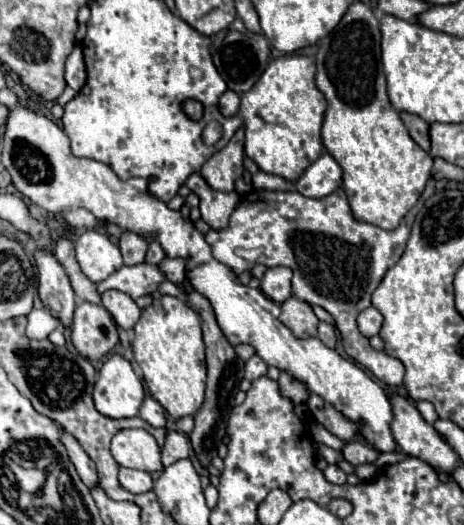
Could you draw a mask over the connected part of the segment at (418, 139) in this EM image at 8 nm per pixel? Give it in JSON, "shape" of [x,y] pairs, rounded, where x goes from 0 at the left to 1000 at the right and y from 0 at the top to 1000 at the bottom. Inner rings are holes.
{"shape":[[[862,213],[862,225],[879,248],[879,255],[888,259],[888,267],[909,282],[922,286],[927,282],[927,263],[922,263],[922,232],[914,232],[905,221],[897,217],[879,217],[879,213]]]}

